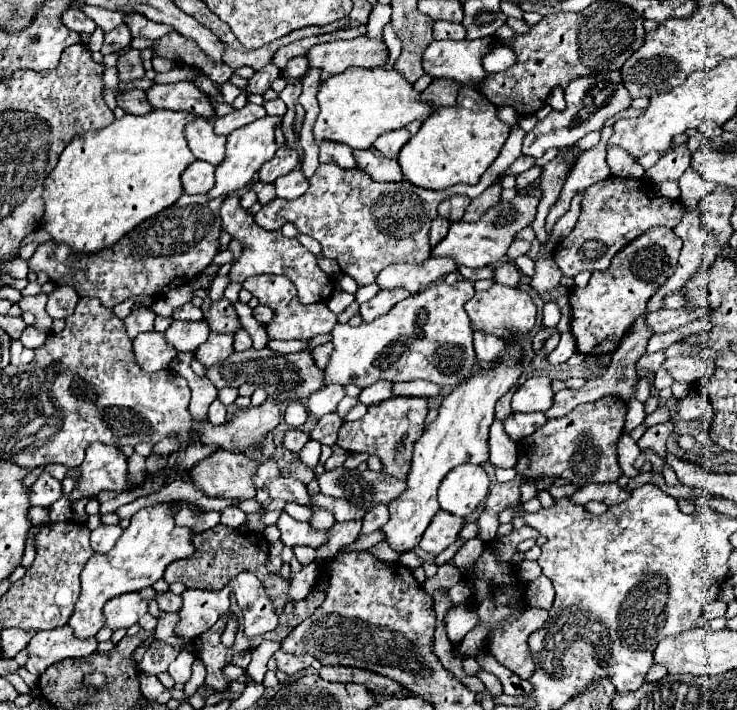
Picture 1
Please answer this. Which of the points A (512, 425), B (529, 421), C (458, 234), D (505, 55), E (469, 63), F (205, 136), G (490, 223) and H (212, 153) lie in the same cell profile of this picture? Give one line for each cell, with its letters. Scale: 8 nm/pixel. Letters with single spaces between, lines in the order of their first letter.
A B
C G
D
E
F H

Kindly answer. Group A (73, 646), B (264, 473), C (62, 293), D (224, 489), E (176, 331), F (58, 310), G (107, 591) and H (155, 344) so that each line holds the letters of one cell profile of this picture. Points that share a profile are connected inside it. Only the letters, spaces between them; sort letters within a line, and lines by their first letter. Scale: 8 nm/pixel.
A
B
C F
D
E
G
H

